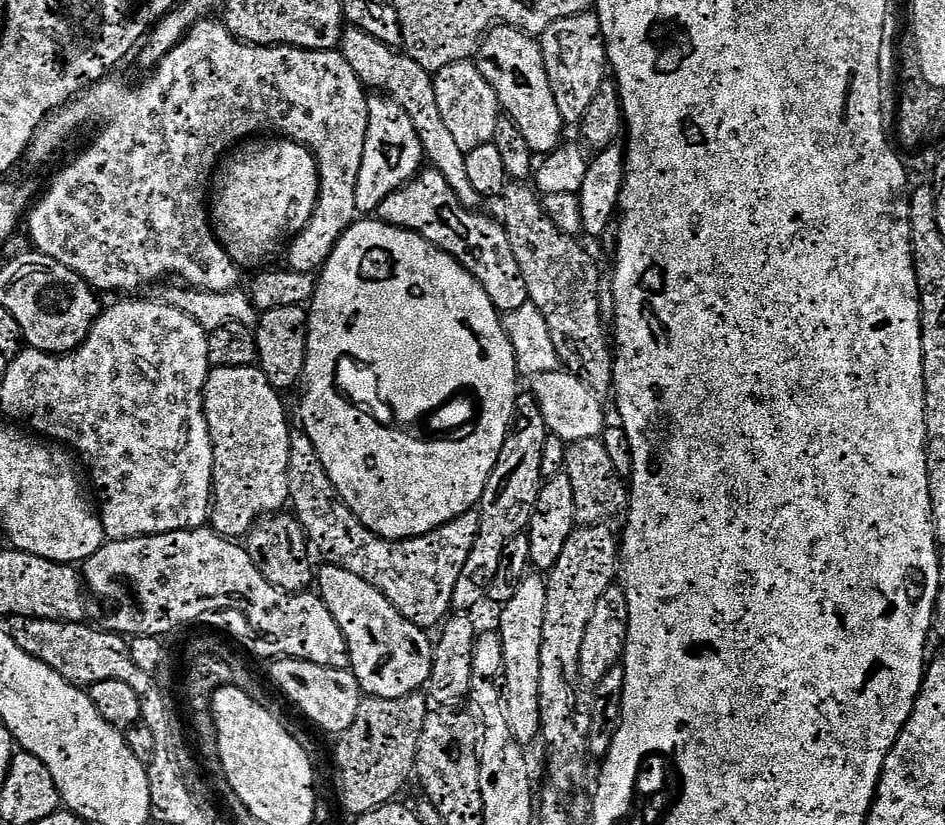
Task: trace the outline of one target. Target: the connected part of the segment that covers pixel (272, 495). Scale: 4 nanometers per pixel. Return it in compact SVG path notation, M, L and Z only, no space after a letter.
M213 367L204 387L204 416L212 439L215 475L233 483L228 488L229 502L241 503L241 510L248 512L253 492L260 499L261 513L276 514L290 500L288 463L292 460L292 436L288 433L288 412L272 389L273 381L267 371L258 369Z

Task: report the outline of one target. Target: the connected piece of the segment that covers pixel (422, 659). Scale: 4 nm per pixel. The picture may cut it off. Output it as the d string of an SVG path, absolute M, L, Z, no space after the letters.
M321 563L314 576L314 584L320 587L320 596L332 615L332 620L337 624L338 632L345 636L348 643L350 671L356 676L360 684L360 691L365 697L377 696L378 698L402 698L419 693L420 688L432 678L432 662L434 659L433 641L428 641L428 632L410 622L377 588L370 586L358 574L350 574L350 570L339 568L337 564Z

